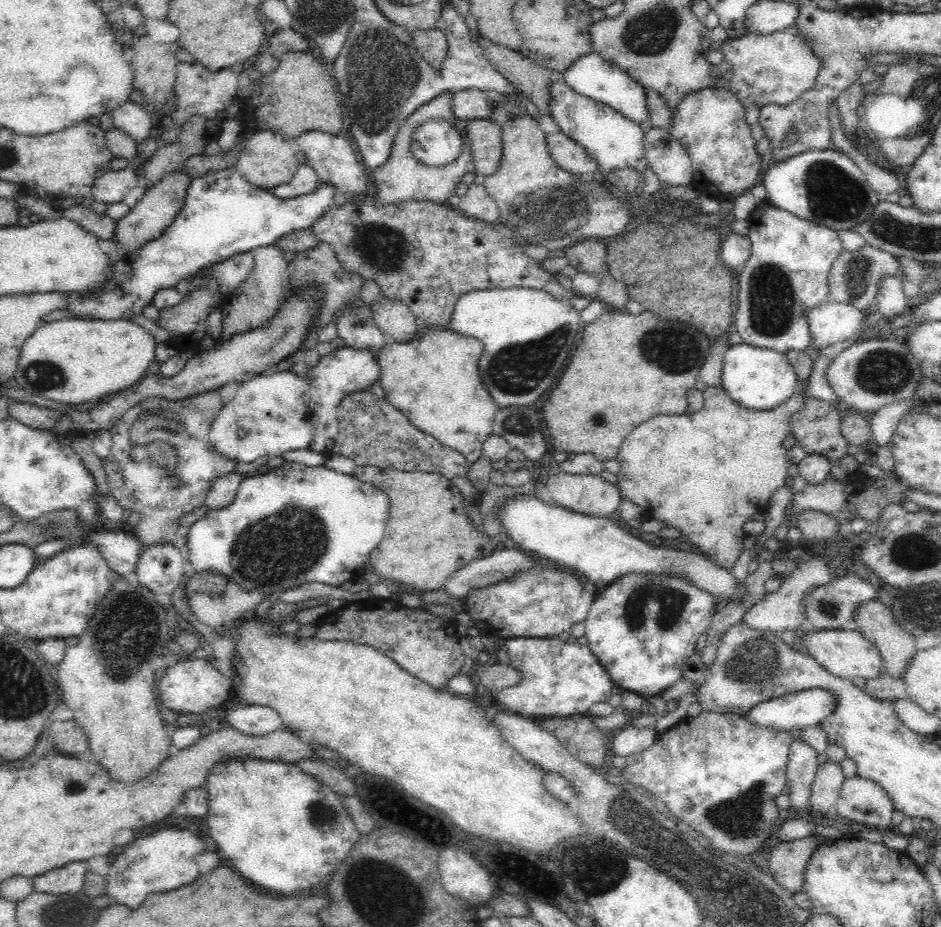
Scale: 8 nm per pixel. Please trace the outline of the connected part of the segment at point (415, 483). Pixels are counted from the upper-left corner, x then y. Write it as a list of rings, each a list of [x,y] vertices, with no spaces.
[[[357,466],[353,475],[388,495],[390,520],[384,540],[376,546],[374,552],[370,552],[370,569],[384,576],[380,580],[390,583],[392,587],[392,582],[404,582],[417,593],[442,589],[453,572],[473,560],[490,555],[505,540],[504,537],[490,538],[474,530],[466,518],[460,490],[453,481],[440,474]]]

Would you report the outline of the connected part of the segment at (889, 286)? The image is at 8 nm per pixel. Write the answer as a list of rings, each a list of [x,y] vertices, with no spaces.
[[[884,276],[878,284],[875,306],[885,318],[900,316],[908,308],[908,300],[903,291],[903,283],[900,276]]]

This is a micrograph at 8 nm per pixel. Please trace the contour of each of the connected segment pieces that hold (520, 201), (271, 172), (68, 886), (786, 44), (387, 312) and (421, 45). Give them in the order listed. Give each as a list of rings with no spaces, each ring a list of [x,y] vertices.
[[[529,114],[512,117],[502,124],[501,139],[500,164],[494,174],[485,176],[483,185],[497,204],[499,210],[497,226],[502,236],[522,246],[525,244],[544,246],[549,250],[547,258],[564,258],[566,248],[569,246],[597,238],[616,237],[627,228],[628,222],[634,225],[634,216],[638,218],[638,210],[636,214],[632,214],[632,206],[628,200],[622,202],[610,195],[608,186],[585,176],[570,174],[554,163],[546,147],[546,134],[540,129],[538,120]]]
[[[268,129],[255,132],[246,140],[244,150],[240,152],[234,166],[249,184],[271,190],[280,184],[289,182],[300,166],[291,143],[292,141],[286,140],[283,133],[277,130]]]
[[[86,861],[66,864],[46,874],[34,876],[34,891],[49,894],[78,894],[83,890],[90,866]]]
[[[788,28],[765,35],[755,36],[752,33],[745,33],[739,38],[730,37],[721,44],[722,55],[724,55],[723,60],[730,64],[726,74],[731,74],[730,79],[722,82],[721,85],[724,84],[724,89],[728,89],[738,97],[738,101],[744,105],[744,110],[753,106],[767,108],[775,105],[777,108],[781,108],[789,105],[803,92],[810,90],[814,86],[818,70],[820,70],[820,60],[807,46],[807,40],[797,36],[793,29]]]
[[[382,295],[380,299],[369,306],[378,328],[393,338],[396,343],[414,340],[417,328],[415,314],[398,299],[390,299]]]
[[[428,29],[414,31],[411,36],[414,48],[432,65],[432,68],[439,71],[449,50],[445,33],[437,29]]]

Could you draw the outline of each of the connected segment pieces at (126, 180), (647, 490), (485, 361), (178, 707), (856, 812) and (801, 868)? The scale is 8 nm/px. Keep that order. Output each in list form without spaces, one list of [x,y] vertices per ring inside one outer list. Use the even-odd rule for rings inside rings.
[[[127,166],[122,170],[110,170],[96,178],[92,188],[95,200],[112,204],[121,202],[129,190],[138,184],[136,172]]]
[[[810,373],[805,380],[801,380],[797,385],[795,394],[784,403],[776,406],[773,410],[756,411],[740,407],[740,404],[728,397],[728,394],[723,388],[707,387],[706,390],[703,391],[704,408],[702,408],[702,410],[690,414],[687,412],[680,414],[680,416],[670,416],[668,414],[662,414],[662,416],[656,415],[656,418],[652,418],[652,420],[640,424],[640,426],[638,426],[634,432],[630,432],[630,436],[624,440],[624,444],[622,444],[622,448],[620,448],[620,454],[618,454],[617,462],[620,463],[621,468],[621,475],[618,477],[621,496],[626,500],[631,500],[634,504],[640,506],[640,508],[643,508],[645,515],[642,521],[656,519],[666,523],[668,530],[670,530],[670,528],[677,528],[680,532],[686,534],[684,540],[692,542],[691,546],[696,546],[696,548],[692,548],[693,550],[698,550],[702,554],[709,556],[716,564],[731,569],[738,556],[740,556],[740,553],[743,552],[744,536],[746,536],[742,530],[743,524],[747,521],[752,521],[755,514],[763,513],[768,504],[768,500],[770,500],[770,496],[786,484],[786,470],[788,470],[789,463],[787,460],[787,450],[783,446],[784,439],[790,434],[789,428],[792,416],[804,408],[804,403],[806,403],[806,399],[808,398],[806,388],[810,385],[810,376],[814,375]],[[648,424],[656,424],[656,440],[654,440],[654,438],[648,438],[648,436],[652,434],[652,428],[648,430]]]
[[[512,287],[467,292],[457,300],[446,328],[480,340],[482,354],[478,360],[478,372],[482,385],[500,410],[508,406],[530,406],[552,388],[562,374],[576,336],[580,335],[580,323],[579,312],[570,305],[570,295],[556,299],[542,290]]]
[[[186,655],[178,663],[167,667],[156,685],[156,695],[161,706],[178,714],[200,714],[214,706],[220,706],[231,698],[231,682],[206,660]]]
[[[857,774],[843,782],[835,808],[838,816],[866,827],[894,829],[892,814],[895,808],[888,793],[873,780]]]
[[[820,834],[798,838],[792,842],[777,842],[771,846],[769,873],[776,883],[789,894],[803,891],[806,868],[812,853],[822,845],[831,843]]]

